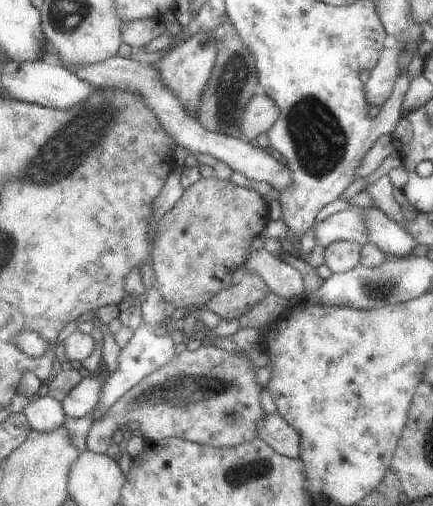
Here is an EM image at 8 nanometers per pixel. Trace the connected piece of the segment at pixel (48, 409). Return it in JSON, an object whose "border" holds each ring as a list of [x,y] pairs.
{"border":[[[49,396],[31,399],[19,413],[22,413],[30,430],[46,434],[61,427],[65,419],[59,402]]]}

